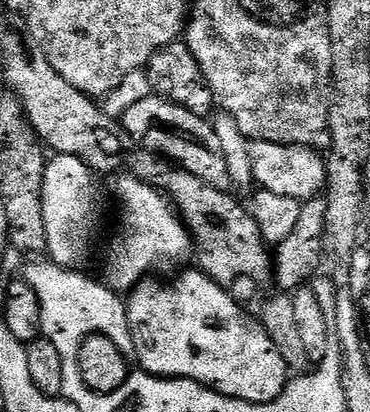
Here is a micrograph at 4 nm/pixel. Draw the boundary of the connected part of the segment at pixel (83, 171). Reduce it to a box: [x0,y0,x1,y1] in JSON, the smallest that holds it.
[44,155,102,269]

